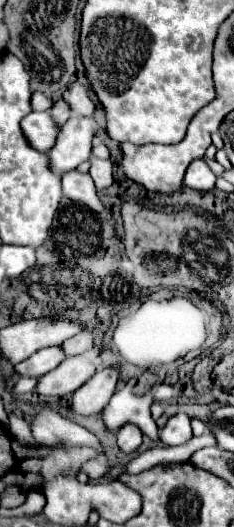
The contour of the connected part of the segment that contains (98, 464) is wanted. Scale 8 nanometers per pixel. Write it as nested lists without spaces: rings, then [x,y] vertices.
[[[99,457],[99,459],[91,459],[91,461],[87,461],[83,467],[81,467],[91,479],[101,479],[107,471],[109,471],[109,467],[107,467],[107,461],[103,459],[103,457]]]

